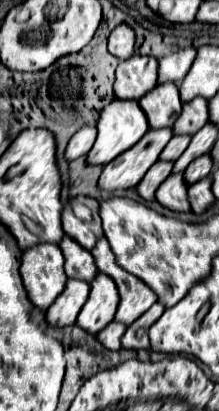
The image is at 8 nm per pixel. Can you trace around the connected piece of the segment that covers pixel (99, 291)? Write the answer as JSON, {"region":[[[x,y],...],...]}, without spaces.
{"region":[[[98,274],[90,282],[90,298],[78,314],[78,326],[88,334],[98,334],[114,320],[118,308],[118,290],[106,274]]]}

